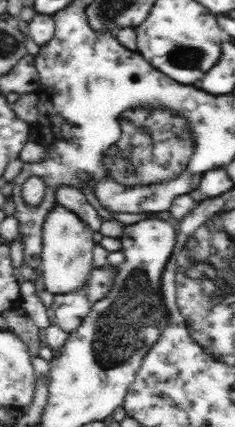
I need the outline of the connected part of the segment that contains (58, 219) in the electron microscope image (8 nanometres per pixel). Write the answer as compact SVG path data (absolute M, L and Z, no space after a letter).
M57 204L47 214L42 230L42 251L38 270L43 274L47 292L67 296L82 290L89 282L93 267L94 232L76 215Z

